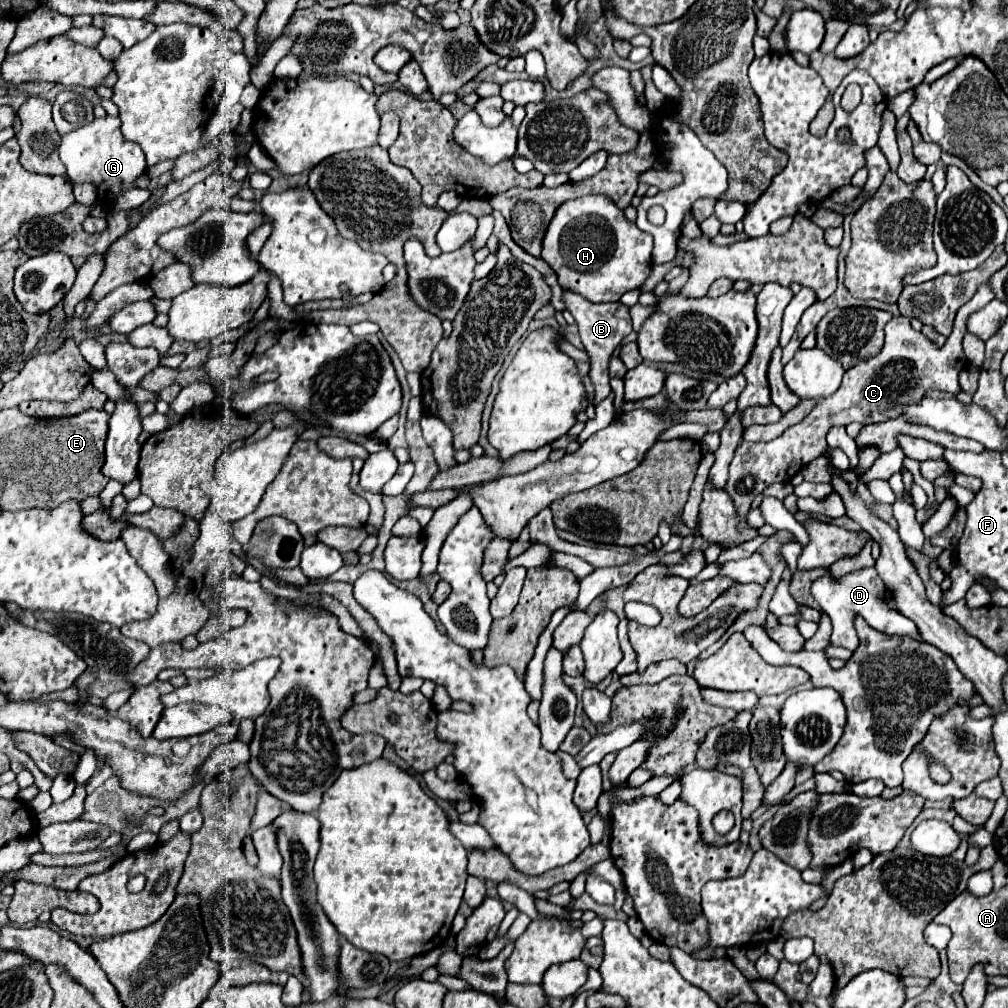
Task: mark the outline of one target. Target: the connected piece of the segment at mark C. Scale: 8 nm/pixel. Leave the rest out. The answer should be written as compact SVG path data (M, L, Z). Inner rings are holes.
M984 282L980 290L972 296L972 300L958 310L954 330L942 348L936 348L930 340L926 340L920 332L916 332L910 326L908 318L904 316L892 318L884 326L886 344L882 352L846 370L840 390L828 398L820 398L812 414L808 414L800 424L792 426L772 442L740 442L740 446L736 448L734 460L730 464L730 478L726 484L726 492L730 492L738 514L746 516L752 500L758 494L762 494L764 488L768 488L772 482L780 482L780 484L790 482L790 478L796 476L808 462L818 458L826 450L826 432L832 426L840 426L840 424L846 426L848 422L876 424L876 422L898 418L902 414L900 408L904 404L922 400L928 388L938 388L942 392L958 394L960 392L958 374L964 368L964 364L968 364L962 350L966 320L974 310L984 308L992 298L994 294L990 288L990 282Z

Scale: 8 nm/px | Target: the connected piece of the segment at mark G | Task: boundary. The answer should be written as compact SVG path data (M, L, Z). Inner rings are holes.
M104 116L62 136L60 160L66 164L70 182L90 182L98 188L98 198L110 204L120 192L134 188L134 180L146 172L146 158L138 144L126 142L120 132L120 118Z

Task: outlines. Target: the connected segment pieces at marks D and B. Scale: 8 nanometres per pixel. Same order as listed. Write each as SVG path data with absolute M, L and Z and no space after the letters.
M866 568L854 574L844 576L842 580L834 580L834 578L820 578L812 584L812 596L818 600L818 604L822 606L822 610L830 616L834 632L832 632L832 646L842 646L848 650L856 650L856 646L860 646L860 638L856 634L856 626L854 626L854 618L862 616L864 622L868 622L868 626L872 626L874 630L880 630L886 636L906 636L912 640L922 640L922 636L916 630L916 624L912 620L908 620L906 616L902 616L896 610L890 610L890 602L884 598L884 582L880 582L880 576L876 574L874 568Z
M570 290L564 292L564 304L574 316L578 328L580 328L580 340L584 344L584 350L590 356L590 378L594 384L594 402L602 402L610 394L610 376L608 376L608 362L612 358L612 352L622 344L624 336L632 332L632 320L628 314L628 306L622 302L610 302L610 304L594 304L582 298L580 294L574 294Z

